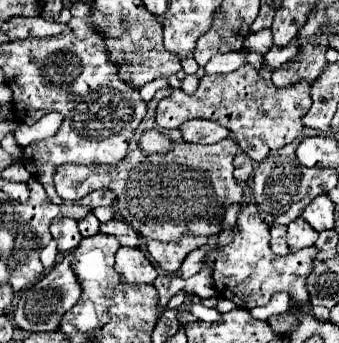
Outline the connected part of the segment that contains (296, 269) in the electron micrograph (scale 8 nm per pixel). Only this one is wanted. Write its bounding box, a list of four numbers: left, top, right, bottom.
[212,203,316,309]

